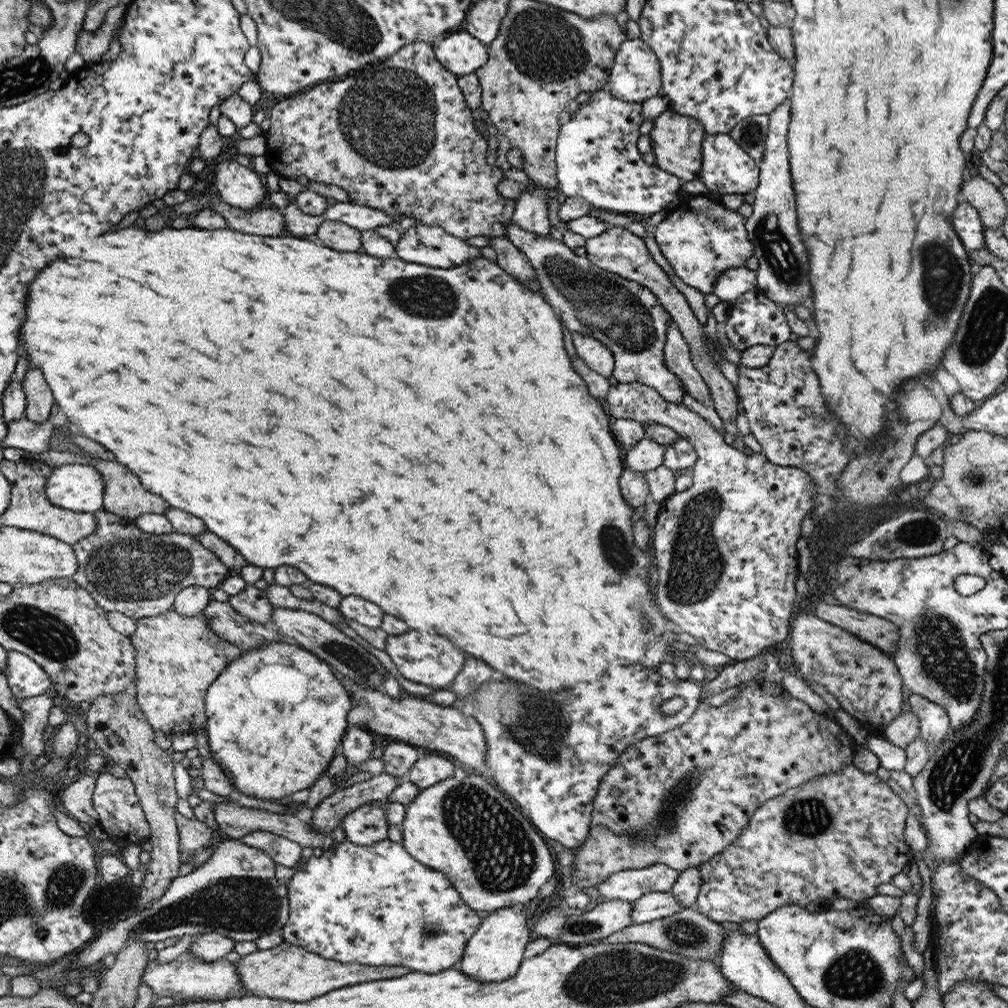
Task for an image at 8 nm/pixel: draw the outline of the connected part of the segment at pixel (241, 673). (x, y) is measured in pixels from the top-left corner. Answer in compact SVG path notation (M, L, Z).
M264 641L259 649L243 652L219 676L220 678L216 678L216 686L211 686L207 691L207 725L204 726L204 729L207 733L212 759L233 780L236 791L258 799L281 803L281 798L289 797L304 789L310 790L310 787L330 768L331 761L334 760L335 753L338 752L343 742L344 730L346 730L346 714L350 712L350 694L348 694L348 688L344 686L344 682L338 673L334 672L323 659L320 659L319 655L312 654L298 644L294 645L293 641L290 643L286 641L272 643Z

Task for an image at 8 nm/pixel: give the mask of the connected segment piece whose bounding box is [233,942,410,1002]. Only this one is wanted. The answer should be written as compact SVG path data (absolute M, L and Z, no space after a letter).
M284 942L274 948L256 949L243 955L233 964L244 982L243 996L287 999L290 1002L308 1002L312 998L323 997L324 994L330 993L330 990L360 984L360 982L398 978L410 971L408 967L402 965L368 966L357 962L340 962L324 958L323 955L306 950L304 947Z

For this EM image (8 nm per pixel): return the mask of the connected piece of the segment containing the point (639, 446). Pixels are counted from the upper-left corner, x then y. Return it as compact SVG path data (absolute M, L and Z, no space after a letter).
M642 439L634 447L623 451L625 468L640 472L654 470L663 465L665 446L652 439Z

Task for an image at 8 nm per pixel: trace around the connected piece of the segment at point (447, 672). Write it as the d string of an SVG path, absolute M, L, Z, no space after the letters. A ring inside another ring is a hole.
M410 628L406 634L388 636L385 648L386 654L394 661L405 679L428 686L435 691L444 689L453 683L464 664L462 652L454 648L454 644L448 642L446 638L440 638L440 634L433 630L421 632L418 628Z

